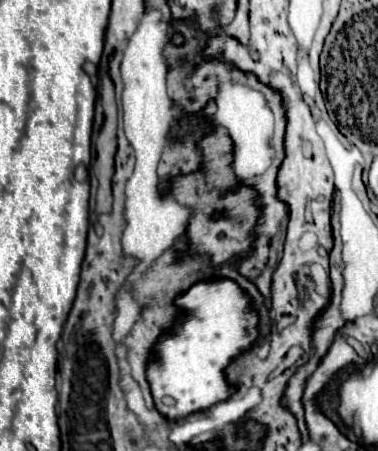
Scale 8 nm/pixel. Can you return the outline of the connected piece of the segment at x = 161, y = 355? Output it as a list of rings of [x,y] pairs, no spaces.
[[[232,280],[196,284],[178,300],[188,314],[172,336],[162,336],[154,348],[158,362],[148,366],[148,382],[160,414],[176,420],[229,398],[231,391],[224,384],[222,370],[258,336],[258,318],[248,304],[250,298]]]

